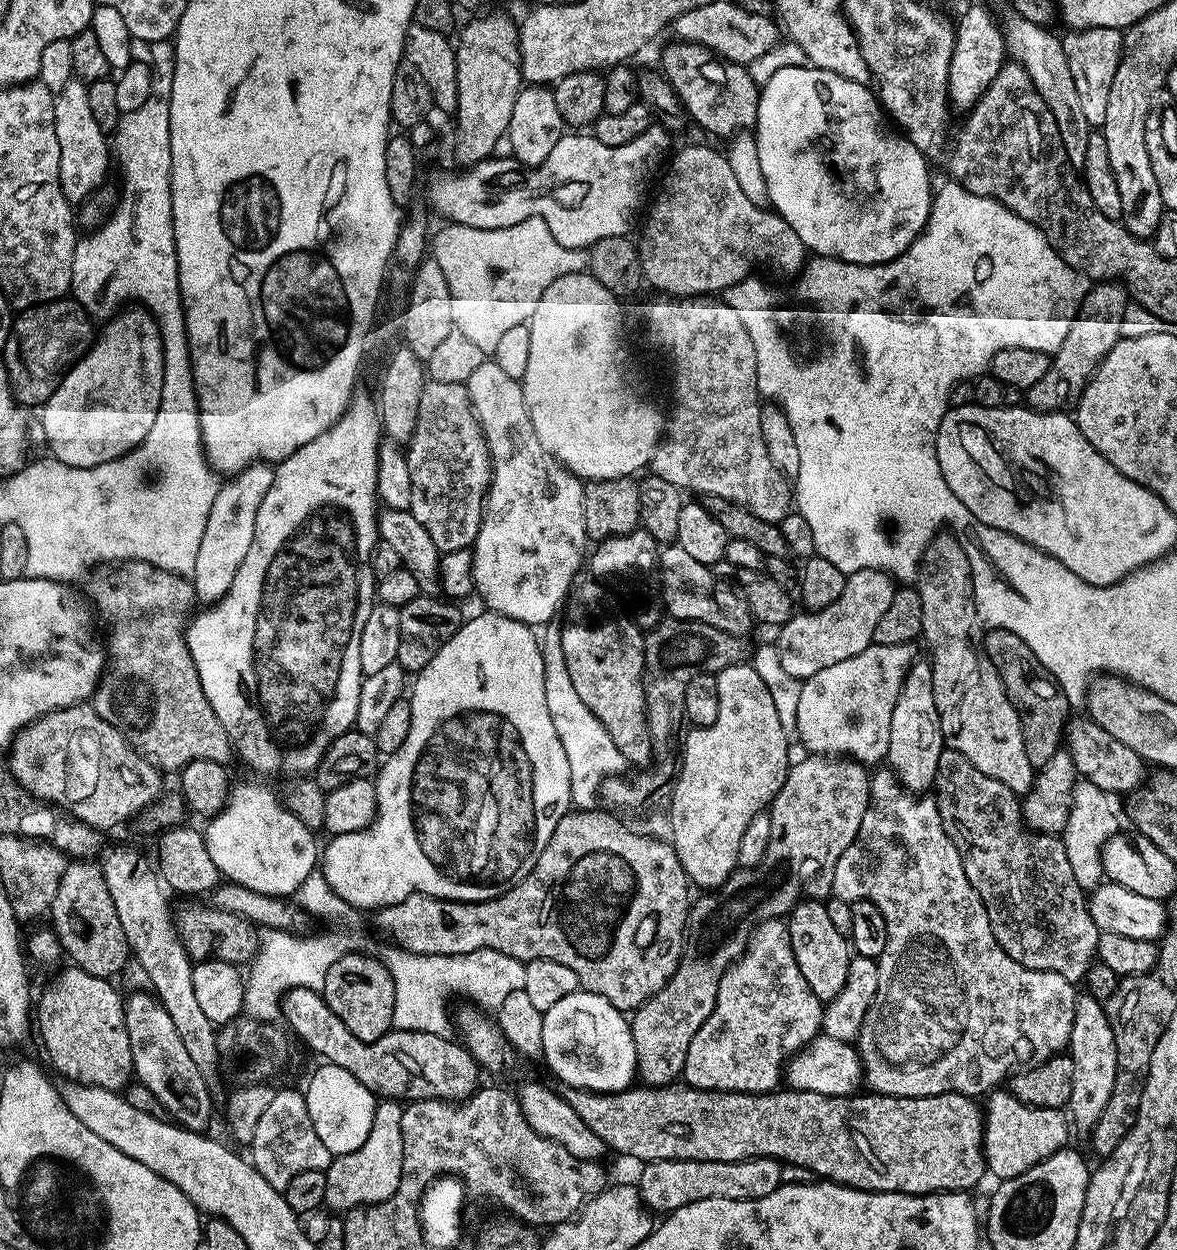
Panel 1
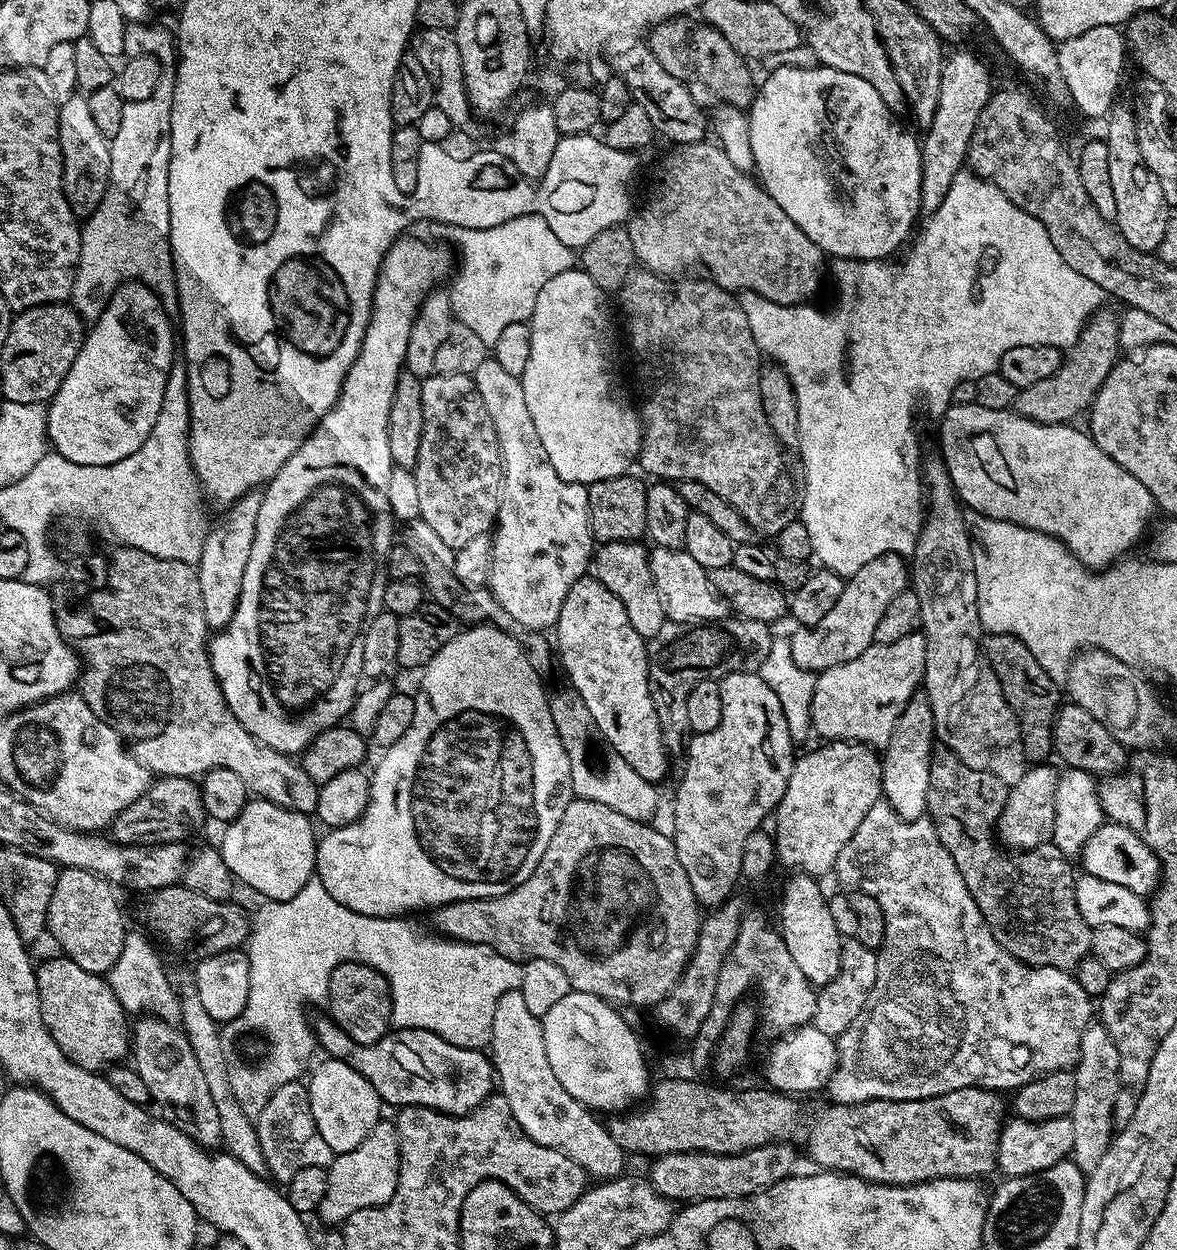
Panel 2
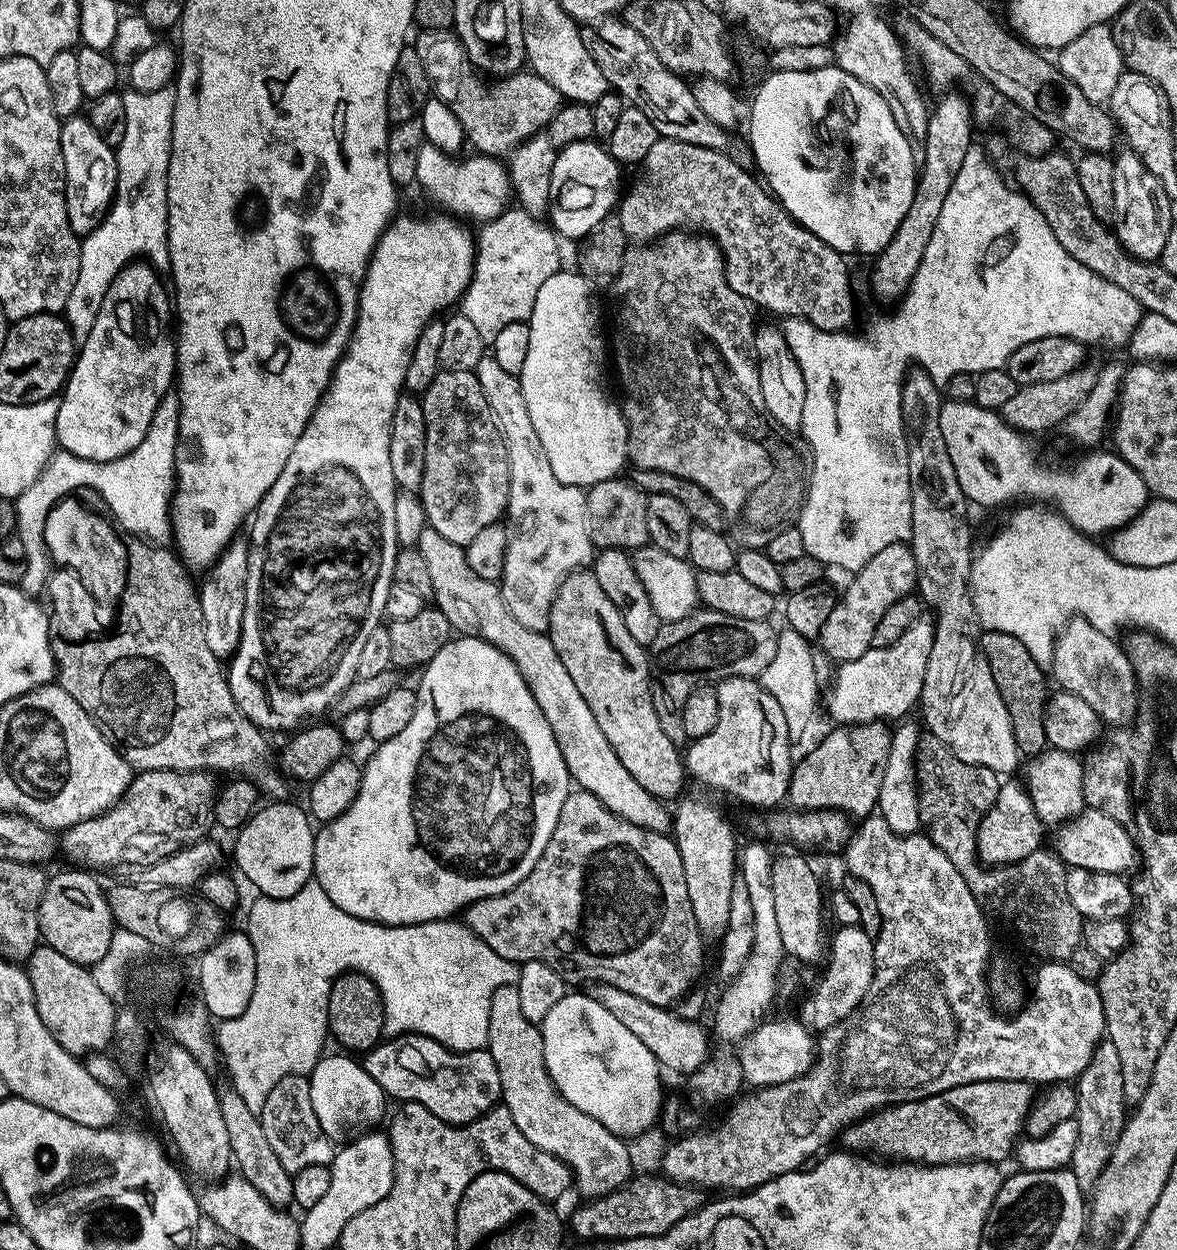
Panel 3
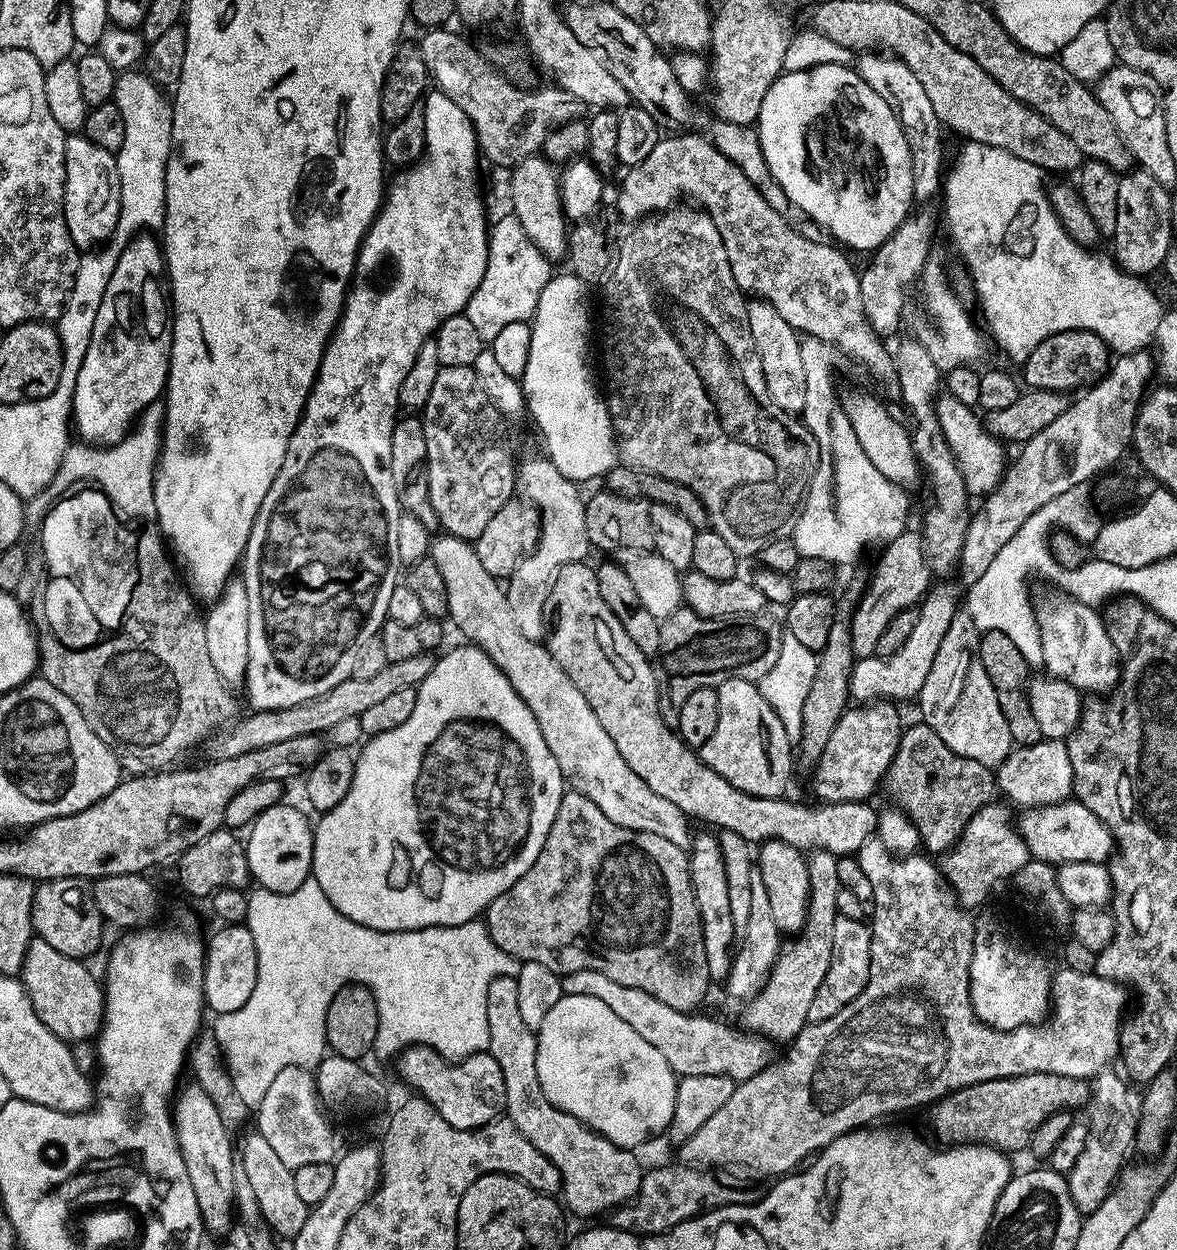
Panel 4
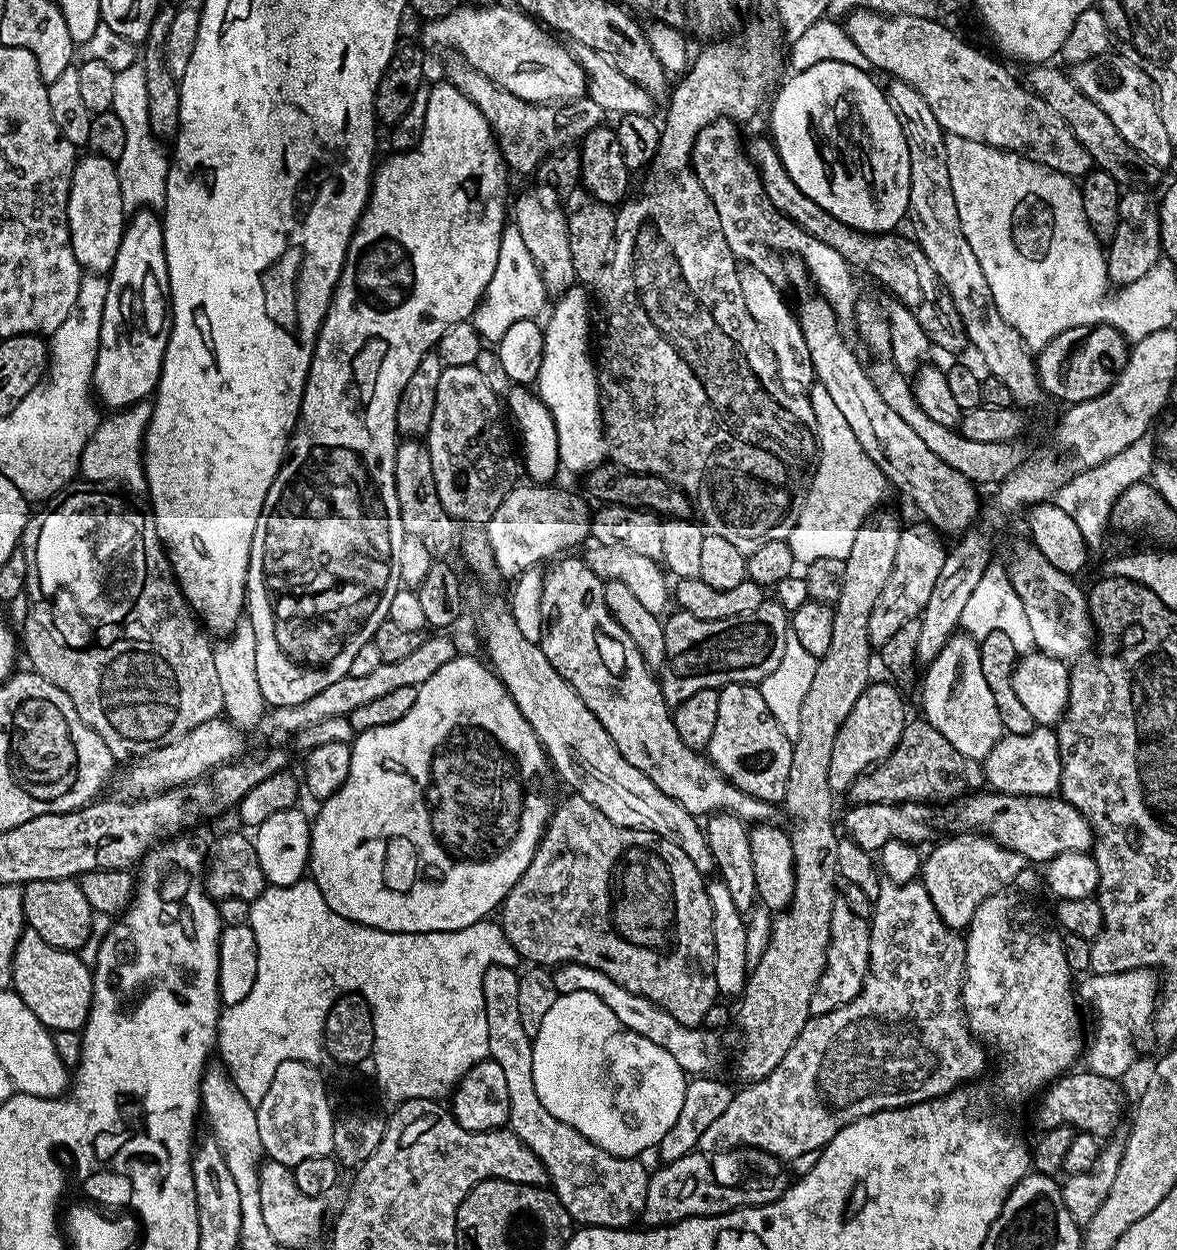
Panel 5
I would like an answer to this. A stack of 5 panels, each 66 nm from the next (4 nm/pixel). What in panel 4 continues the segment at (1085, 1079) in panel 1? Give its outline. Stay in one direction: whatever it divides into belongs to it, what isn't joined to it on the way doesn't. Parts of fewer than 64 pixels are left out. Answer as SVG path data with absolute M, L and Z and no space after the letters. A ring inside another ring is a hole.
M1105 1070L1091 1077L1090 1109L1092 1108L1092 1113L1089 1114L1088 1120L1086 1119L1088 1137L1084 1143L1082 1154L1078 1156L1078 1162L1074 1162L1074 1166L1066 1173L1070 1186L1070 1198L1076 1209L1079 1210L1081 1217L1089 1216L1094 1210L1098 1210L1098 1206L1102 1206L1102 1202L1106 1202L1106 1198L1112 1193L1113 1187L1125 1167L1124 1159L1127 1158L1132 1143L1135 1145L1138 1140L1137 1097L1136 1100L1132 1097L1132 1092L1128 1089L1129 1081L1119 1071L1117 1071L1118 1073L1112 1071Z

